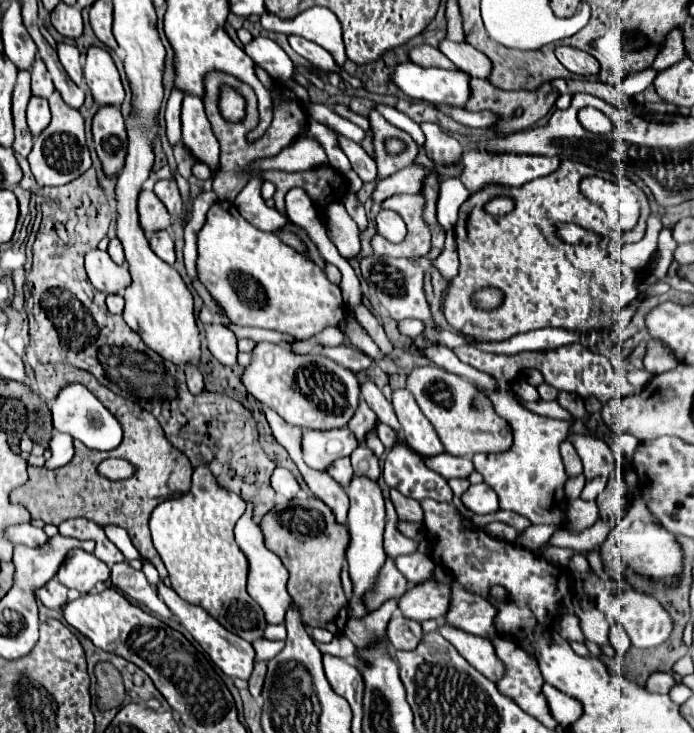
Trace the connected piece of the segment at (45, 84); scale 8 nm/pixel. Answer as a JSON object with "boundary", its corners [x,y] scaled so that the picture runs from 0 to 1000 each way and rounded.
{"boundary":[[[58,79],[49,85],[43,101],[46,101],[46,131],[72,134],[78,126],[78,115],[75,115],[75,106],[69,104],[66,90],[61,87]]]}

